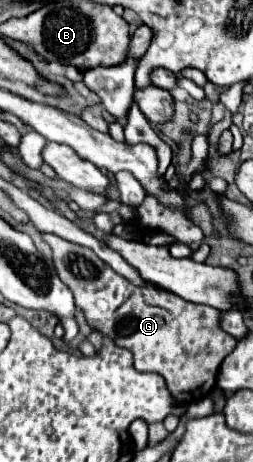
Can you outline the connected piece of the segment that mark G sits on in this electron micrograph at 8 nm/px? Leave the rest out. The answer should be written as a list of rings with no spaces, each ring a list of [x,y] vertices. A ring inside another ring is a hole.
[[[42,233],[42,237],[52,249],[54,267],[58,271],[58,277],[72,289],[76,307],[82,309],[88,325],[94,331],[100,331],[102,335],[112,337],[118,347],[132,351],[138,371],[154,371],[154,373],[162,375],[164,379],[168,379],[168,389],[178,405],[190,405],[190,403],[206,397],[214,389],[218,365],[222,363],[226,353],[230,353],[230,349],[234,349],[234,343],[236,343],[236,339],[232,335],[228,335],[220,329],[220,323],[218,323],[220,311],[218,309],[182,301],[180,297],[168,293],[168,291],[154,291],[148,285],[146,285],[146,289],[140,289],[140,287],[132,285],[128,279],[114,273],[106,263],[102,263],[102,259],[96,257],[96,253],[92,249],[74,245],[70,241],[64,241],[62,237],[48,235],[48,233],[46,235]]]

